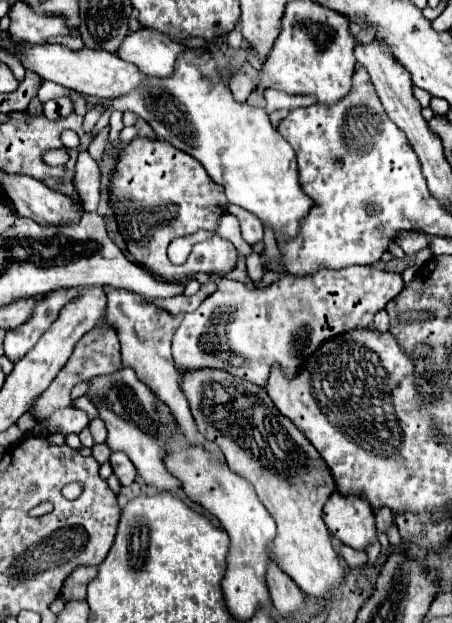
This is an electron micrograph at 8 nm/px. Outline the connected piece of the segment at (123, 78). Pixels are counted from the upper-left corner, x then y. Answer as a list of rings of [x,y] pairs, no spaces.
[[[48,45],[48,47],[24,47],[20,49],[22,53],[22,65],[34,73],[38,73],[46,81],[54,81],[58,85],[76,89],[86,95],[94,97],[122,97],[132,93],[142,85],[146,79],[138,67],[132,67],[130,63],[124,63],[118,55],[106,53],[106,51],[96,51],[96,49],[80,49],[72,51],[64,45]]]

